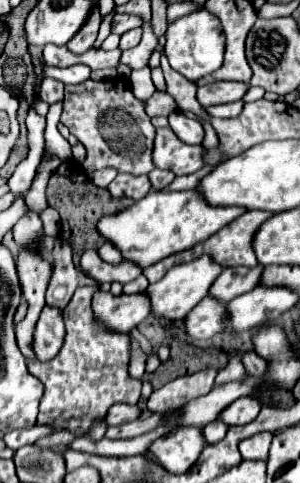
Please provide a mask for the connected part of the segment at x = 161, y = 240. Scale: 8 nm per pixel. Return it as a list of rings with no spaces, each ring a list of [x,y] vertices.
[[[197,189],[151,191],[127,211],[103,217],[99,221],[99,231],[103,231],[103,235],[121,249],[125,259],[135,259],[141,267],[149,267],[173,253],[191,249],[193,245],[205,241],[245,211],[245,207],[211,207]]]

